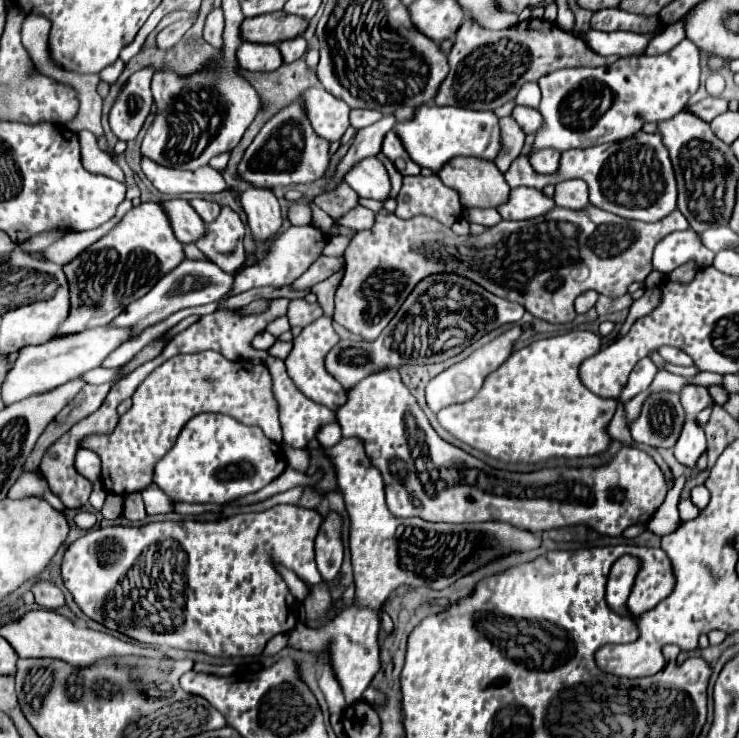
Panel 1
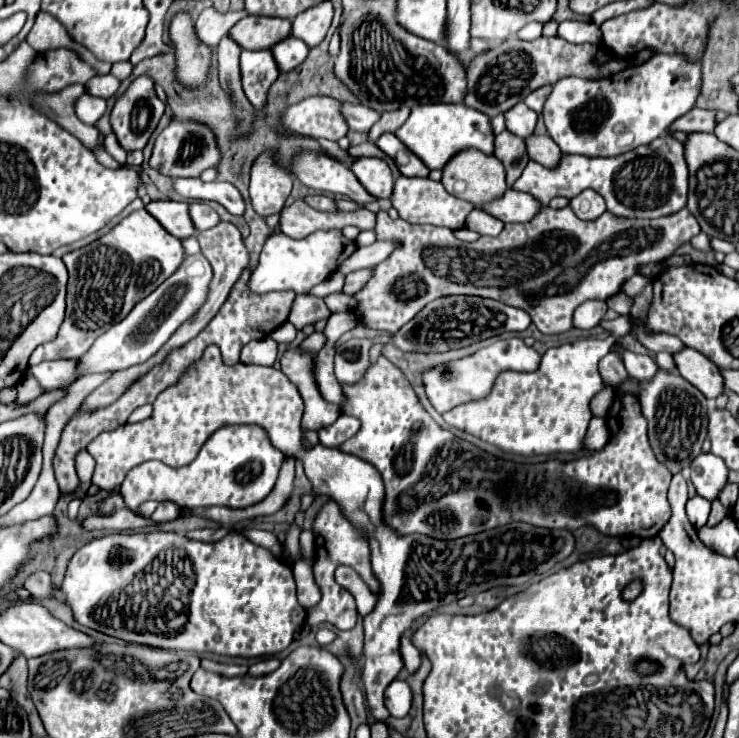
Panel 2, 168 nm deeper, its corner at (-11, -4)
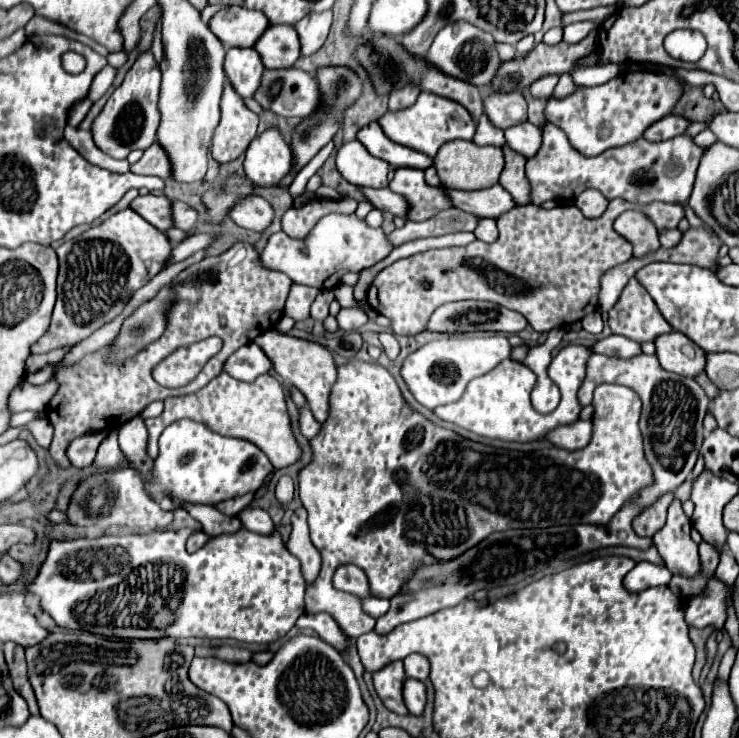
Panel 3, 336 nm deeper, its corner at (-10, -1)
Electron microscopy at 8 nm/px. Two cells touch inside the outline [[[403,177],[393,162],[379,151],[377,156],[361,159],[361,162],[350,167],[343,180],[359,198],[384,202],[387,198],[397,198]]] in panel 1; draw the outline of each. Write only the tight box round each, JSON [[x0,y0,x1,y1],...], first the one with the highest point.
[[376,151,404,198],[343,156,390,202]]

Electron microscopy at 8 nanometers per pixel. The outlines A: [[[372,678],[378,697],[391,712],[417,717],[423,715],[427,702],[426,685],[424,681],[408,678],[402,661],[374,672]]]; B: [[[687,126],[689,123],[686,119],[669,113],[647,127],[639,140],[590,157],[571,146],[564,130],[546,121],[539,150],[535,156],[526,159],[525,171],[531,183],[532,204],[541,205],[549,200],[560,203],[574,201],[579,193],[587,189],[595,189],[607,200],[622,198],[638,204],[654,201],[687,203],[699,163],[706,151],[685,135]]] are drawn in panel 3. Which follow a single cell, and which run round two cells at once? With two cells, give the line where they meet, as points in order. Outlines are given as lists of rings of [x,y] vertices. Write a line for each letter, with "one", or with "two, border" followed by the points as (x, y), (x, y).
A: two, border (408, 678), (403, 683), (402, 697), (410, 714)
B: two, border (683, 133), (660, 141), (649, 141), (641, 138)

